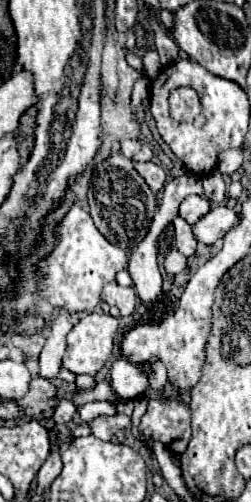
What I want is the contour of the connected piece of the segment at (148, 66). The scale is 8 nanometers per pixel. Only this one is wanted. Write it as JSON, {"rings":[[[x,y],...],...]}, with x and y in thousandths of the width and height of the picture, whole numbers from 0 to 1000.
{"rings":[[[586,100],[578,112],[570,112],[570,135],[586,143],[586,151],[610,159],[633,151],[633,139],[641,139],[641,124],[633,124],[633,108],[618,100]]]}

